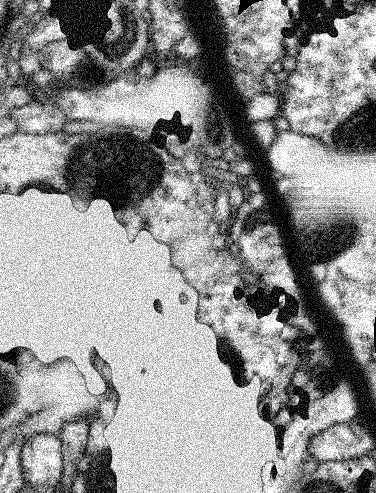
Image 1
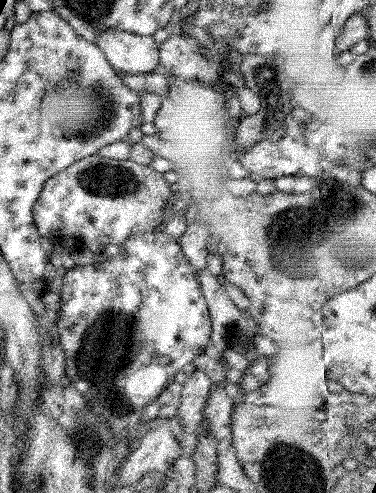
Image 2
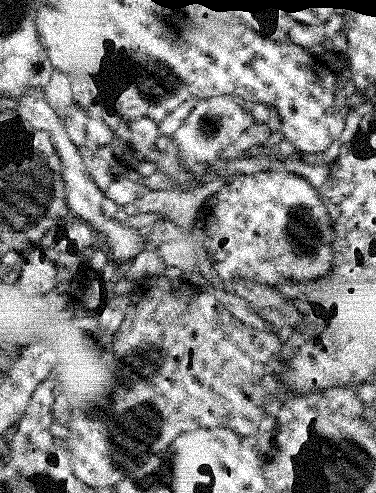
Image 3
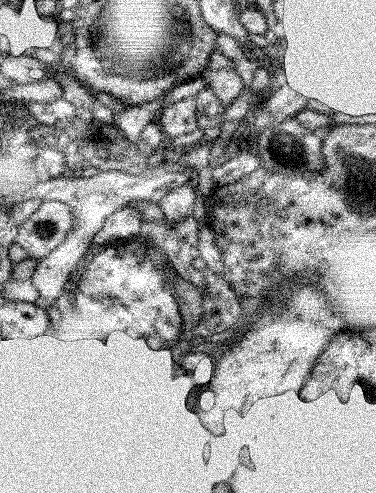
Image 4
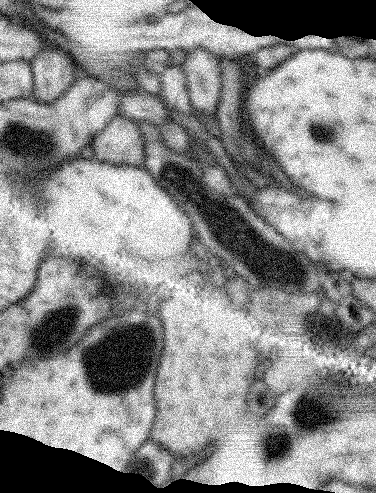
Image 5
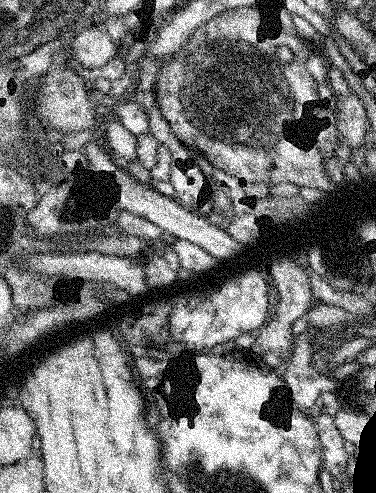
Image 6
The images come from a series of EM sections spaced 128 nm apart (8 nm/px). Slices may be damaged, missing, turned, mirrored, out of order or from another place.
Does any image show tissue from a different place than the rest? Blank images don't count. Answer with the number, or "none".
5

